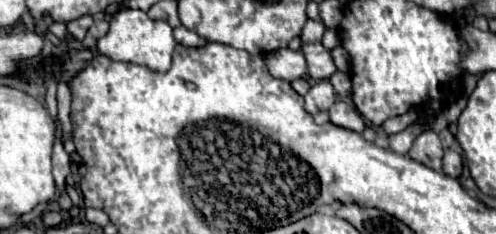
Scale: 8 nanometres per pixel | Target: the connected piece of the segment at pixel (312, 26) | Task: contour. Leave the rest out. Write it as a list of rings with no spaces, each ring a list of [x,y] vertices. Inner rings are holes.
[[[308,19],[300,35],[302,43],[305,44],[305,43],[321,42],[325,30],[326,27],[323,25],[322,22]]]

